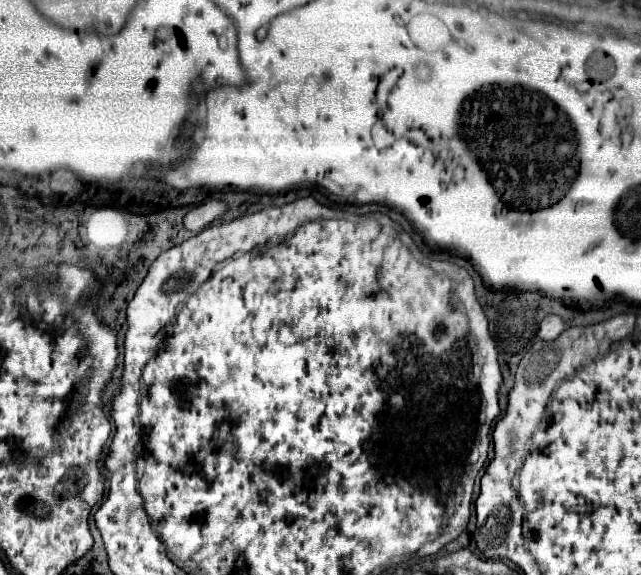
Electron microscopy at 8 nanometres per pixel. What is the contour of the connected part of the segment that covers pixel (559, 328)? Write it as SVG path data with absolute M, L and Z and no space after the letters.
M547 315L545 321L539 325L539 337L543 341L553 341L567 329L567 323L559 315Z

